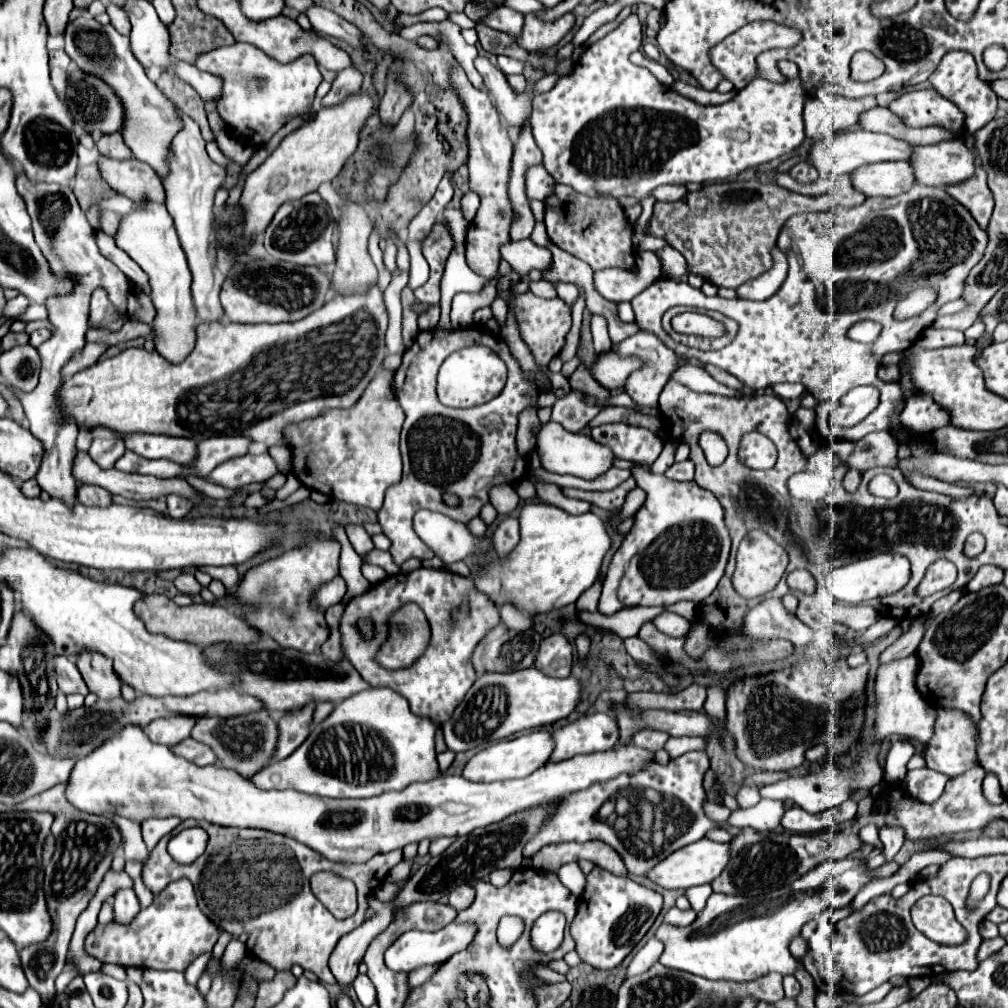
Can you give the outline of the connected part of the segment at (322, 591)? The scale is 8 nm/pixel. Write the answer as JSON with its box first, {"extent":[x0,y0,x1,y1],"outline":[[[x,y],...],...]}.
{"extent":[312,575,346,611],"outline":[[[336,575],[332,581],[324,583],[324,587],[316,589],[316,595],[312,597],[312,603],[318,609],[326,611],[330,605],[336,605],[344,597],[344,593],[346,593],[346,583],[340,575]]]}

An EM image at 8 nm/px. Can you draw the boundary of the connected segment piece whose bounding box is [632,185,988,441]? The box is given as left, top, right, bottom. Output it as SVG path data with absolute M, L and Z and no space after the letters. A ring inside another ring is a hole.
M916 185L894 199L870 197L866 203L850 209L834 207L808 213L806 223L796 231L794 247L788 255L788 277L766 301L706 297L700 289L684 281L658 279L632 299L632 307L640 329L652 331L680 355L732 373L750 389L768 389L786 381L804 383L818 399L816 425L820 433L830 441L858 441L866 433L888 431L900 403L906 401L898 383L884 383L876 377L878 359L886 353L912 347L920 331L936 321L936 309L962 297L964 279L984 257L986 243L986 231L976 225L968 211L960 211L960 203L944 189ZM796 253L800 259L796 259ZM920 283L932 285L940 295L938 301L918 317L896 321L892 315L896 303ZM674 305L712 309L734 319L738 323L734 341L720 351L711 352L672 341L660 321ZM862 319L872 319L882 325L880 339L868 347L846 335ZM860 385L872 385L880 391L882 399L878 407L854 427L832 429L828 419L838 401Z

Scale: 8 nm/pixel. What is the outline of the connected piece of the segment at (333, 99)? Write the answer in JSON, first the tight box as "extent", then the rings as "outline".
{"extent":[322,71,362,105],"outline":[[[340,71],[336,75],[336,79],[332,81],[332,89],[328,91],[328,95],[322,99],[322,105],[334,105],[340,103],[342,99],[346,99],[346,95],[350,91],[358,91],[362,87],[362,73],[350,73],[350,71]]]}

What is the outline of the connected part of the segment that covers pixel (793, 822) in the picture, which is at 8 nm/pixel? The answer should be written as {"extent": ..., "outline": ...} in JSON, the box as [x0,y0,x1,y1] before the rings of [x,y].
{"extent":[780,807,824,833],"outline":[[[794,807],[784,813],[780,823],[784,829],[794,831],[794,833],[814,833],[814,831],[824,829],[824,813],[812,815],[800,807]]]}

